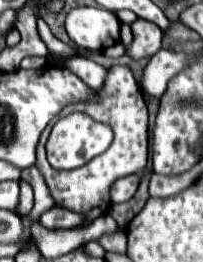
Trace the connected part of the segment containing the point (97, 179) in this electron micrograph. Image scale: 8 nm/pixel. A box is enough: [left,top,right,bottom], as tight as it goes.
[36,73,148,225]

